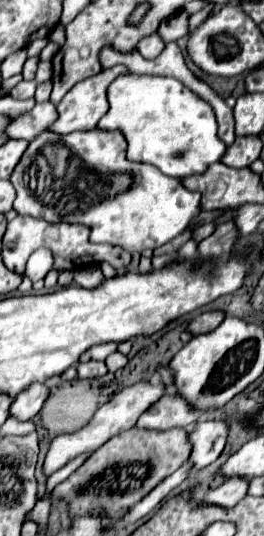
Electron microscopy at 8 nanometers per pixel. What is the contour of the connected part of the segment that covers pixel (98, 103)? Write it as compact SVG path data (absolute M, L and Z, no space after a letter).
M114 65L112 69L104 69L98 75L74 85L60 101L60 117L50 127L50 131L66 135L72 131L96 129L98 121L109 109L107 89L120 73L128 73L128 67Z

